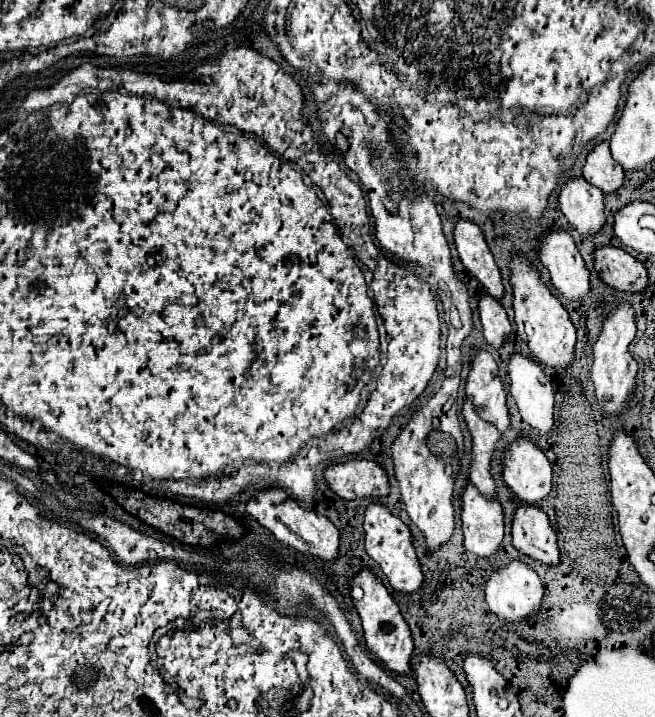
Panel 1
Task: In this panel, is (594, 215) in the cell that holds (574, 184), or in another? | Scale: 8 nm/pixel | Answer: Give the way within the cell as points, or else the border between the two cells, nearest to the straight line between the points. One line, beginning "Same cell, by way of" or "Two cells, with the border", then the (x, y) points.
Same cell, by way of (583, 200)

